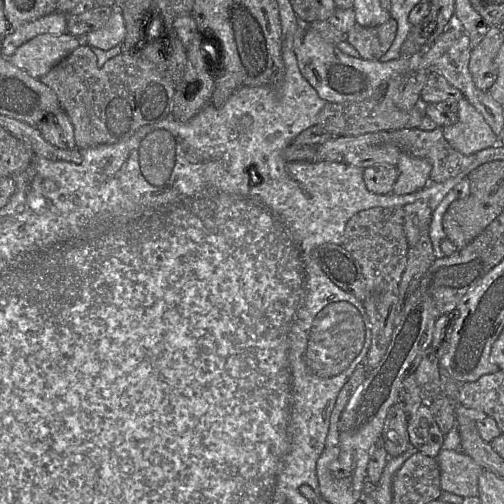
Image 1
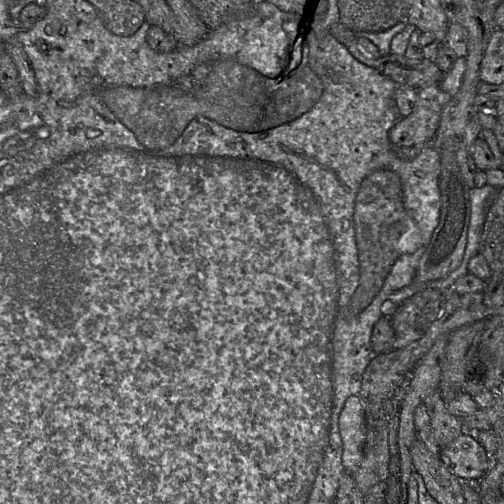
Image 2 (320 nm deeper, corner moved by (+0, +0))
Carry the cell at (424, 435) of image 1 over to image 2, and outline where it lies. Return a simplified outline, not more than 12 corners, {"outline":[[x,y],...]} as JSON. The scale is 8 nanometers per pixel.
{"outline":[[469,433],[442,448],[444,465],[463,481],[480,481],[492,458]]}

